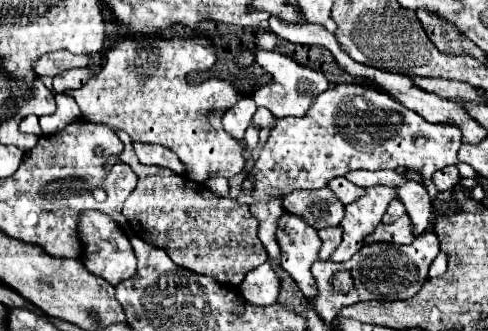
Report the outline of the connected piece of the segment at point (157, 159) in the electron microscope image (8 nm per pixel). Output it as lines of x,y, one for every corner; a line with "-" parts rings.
133,141
133,151
137,153
139,161
143,161
143,163
147,163
147,165
169,167
169,169
171,169
171,171
175,171
177,175
185,175
183,165
181,165
181,161
177,159
177,155
175,155
175,153
171,153
171,151
167,151
165,147

